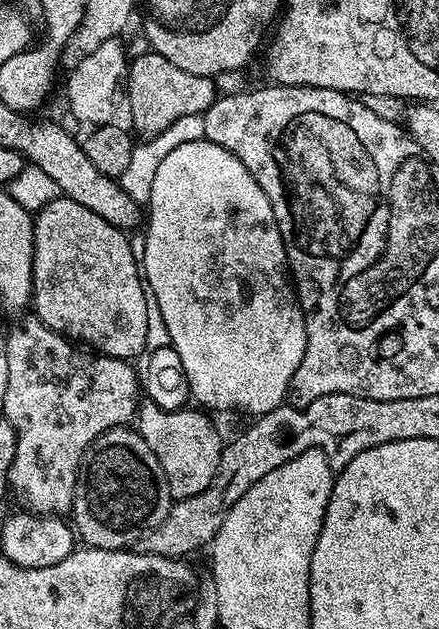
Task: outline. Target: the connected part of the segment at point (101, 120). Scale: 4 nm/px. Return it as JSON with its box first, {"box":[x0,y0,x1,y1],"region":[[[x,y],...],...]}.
{"box":[67,38,129,126],"region":[[[114,38],[103,42],[87,58],[83,58],[69,73],[67,80],[68,111],[87,126],[105,126],[112,123],[125,96],[125,85],[128,77],[129,54],[121,40]]]}

